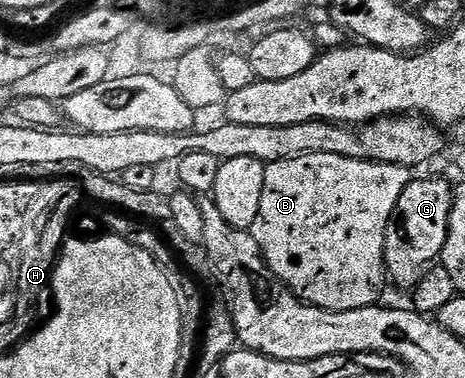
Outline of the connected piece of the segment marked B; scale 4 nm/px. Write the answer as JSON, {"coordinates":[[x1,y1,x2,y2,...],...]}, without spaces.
{"coordinates":[[311,154,298,156,294,160,278,160,266,165,266,184,262,184,262,204,258,204,258,220,254,220,251,232,258,240,258,248,264,257,264,263,272,270,277,282,284,283,296,297,312,306,323,310,346,312,354,308,366,308,377,305,381,301,380,289,386,286,384,268,384,245,386,244,386,228,392,219,394,208,398,204,398,196,406,192,406,188,414,181,414,174,409,167,385,162,363,162,357,158,346,156,330,156,329,154]]}

